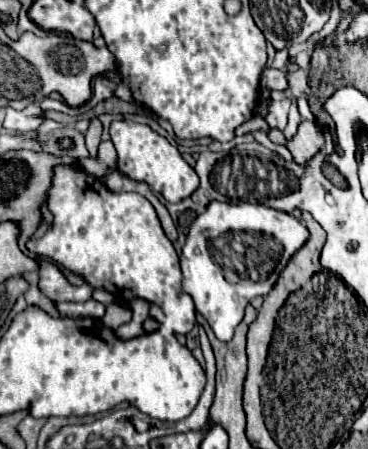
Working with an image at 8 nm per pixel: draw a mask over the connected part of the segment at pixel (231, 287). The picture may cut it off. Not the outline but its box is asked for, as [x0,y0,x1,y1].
[181,201,309,341]

